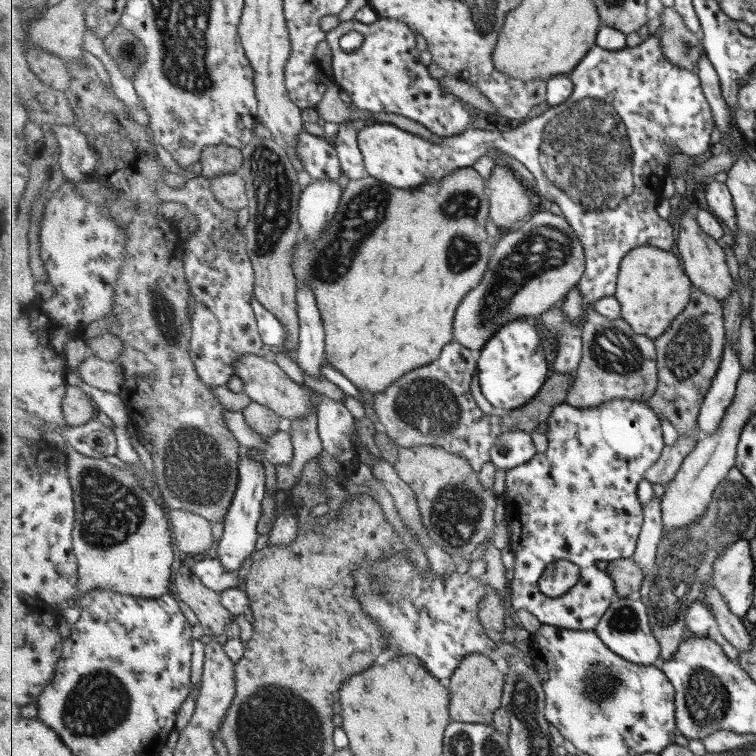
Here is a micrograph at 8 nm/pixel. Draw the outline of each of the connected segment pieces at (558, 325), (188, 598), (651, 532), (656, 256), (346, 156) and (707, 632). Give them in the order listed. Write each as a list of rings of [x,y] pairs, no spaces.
[[[559,303],[541,316],[540,320],[557,335],[559,347],[554,362],[555,372],[573,374],[578,370],[583,358],[584,329],[582,324],[585,324],[586,317],[583,316],[583,322],[577,326],[571,324],[563,312],[563,306]]]
[[[181,576],[174,579],[174,593],[185,602],[196,615],[205,635],[211,638],[225,634],[225,628],[234,621],[233,615],[221,603],[221,594],[215,592],[199,577]]]
[[[653,496],[644,506],[644,527],[633,560],[637,560],[645,574],[657,576],[657,555],[660,555],[660,545],[664,536],[664,522],[662,520],[662,498]]]
[[[643,245],[633,249],[621,263],[615,296],[621,303],[623,318],[629,320],[629,324],[633,324],[637,333],[644,333],[645,336],[654,339],[665,334],[671,327],[671,322],[687,308],[692,300],[692,294],[692,281],[684,269],[684,263],[671,251],[653,245]]]
[[[347,120],[340,125],[337,137],[333,140],[335,149],[339,153],[343,174],[351,179],[361,179],[366,170],[365,158],[361,148],[358,146],[357,134],[359,131],[353,130],[348,125],[352,120]]]
[[[695,601],[686,613],[687,627],[694,632],[697,637],[711,637],[717,641],[724,650],[725,654],[731,658],[731,660],[739,662],[740,650],[735,648],[727,637],[723,635],[720,630],[720,625],[713,615],[711,608],[703,601]]]

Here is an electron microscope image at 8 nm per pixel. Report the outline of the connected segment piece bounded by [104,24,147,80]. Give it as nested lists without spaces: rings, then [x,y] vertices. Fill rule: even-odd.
[[[121,24],[104,40],[104,48],[116,61],[121,73],[129,80],[135,79],[138,66],[146,62],[145,44]]]

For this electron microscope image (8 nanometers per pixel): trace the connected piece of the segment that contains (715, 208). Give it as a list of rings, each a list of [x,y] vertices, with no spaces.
[[[711,181],[705,188],[706,203],[711,211],[722,219],[732,234],[739,234],[737,211],[735,211],[734,198],[726,182]]]

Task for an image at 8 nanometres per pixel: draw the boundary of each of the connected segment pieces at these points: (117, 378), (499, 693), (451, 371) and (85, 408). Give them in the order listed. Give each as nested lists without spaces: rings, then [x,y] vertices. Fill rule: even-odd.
[[[93,354],[79,366],[81,379],[88,385],[118,395],[123,390],[127,378],[119,362],[106,361]]]
[[[488,653],[469,655],[463,659],[460,667],[454,672],[448,688],[452,694],[451,716],[454,721],[491,725],[504,699],[504,667],[490,660]]]
[[[457,341],[449,343],[441,353],[439,360],[427,364],[423,368],[415,368],[408,375],[403,376],[385,392],[374,395],[373,409],[379,424],[387,436],[397,446],[420,447],[421,445],[435,445],[447,451],[464,456],[476,471],[483,468],[485,462],[492,460],[492,448],[503,432],[503,420],[500,416],[485,414],[471,392],[473,374],[478,372],[478,361],[475,360],[471,349]]]
[[[67,385],[62,405],[65,420],[70,426],[83,426],[94,418],[96,411],[91,396],[84,392],[79,386]]]

